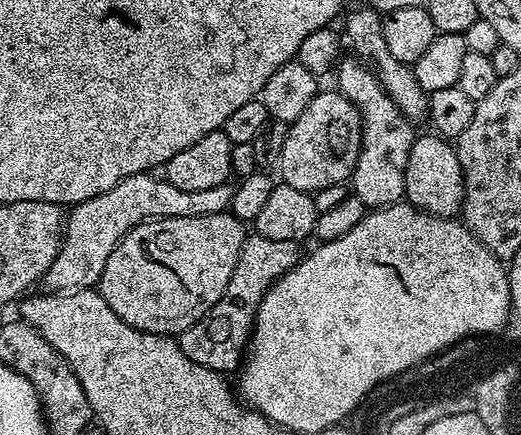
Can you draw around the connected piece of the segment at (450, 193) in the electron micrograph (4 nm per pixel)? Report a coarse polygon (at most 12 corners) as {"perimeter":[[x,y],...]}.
{"perimeter":[[420,134],[405,199],[442,219],[463,209],[463,170],[442,135]]}

